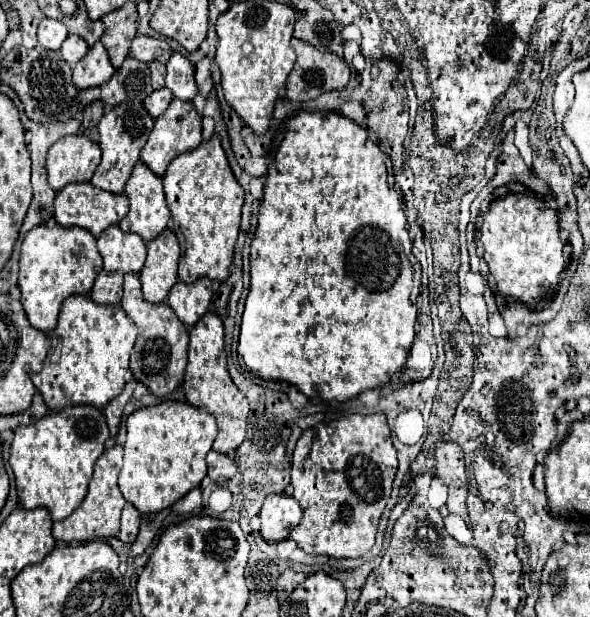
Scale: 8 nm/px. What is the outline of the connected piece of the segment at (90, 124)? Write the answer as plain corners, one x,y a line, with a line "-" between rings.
93,101
93,103
87,105
85,111
83,111
83,121
81,121
81,125
83,125
83,135
89,137
89,139
95,141
95,143
99,141
97,123
101,121
101,117
103,117
103,101

